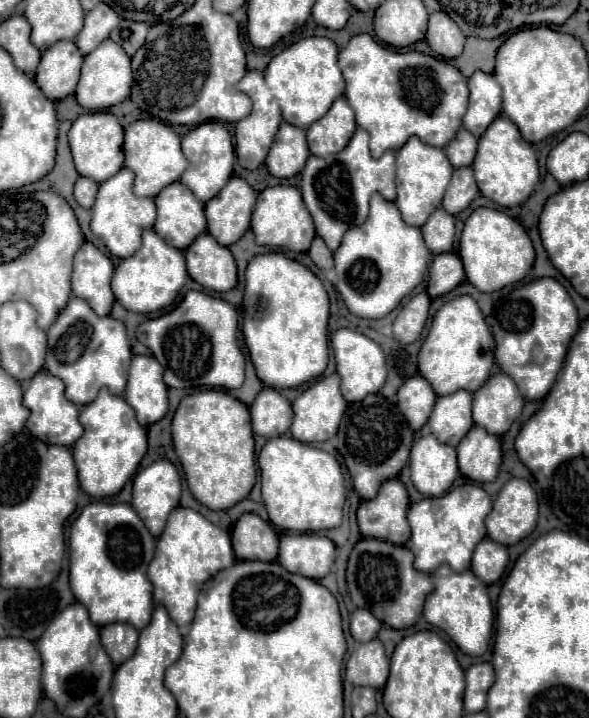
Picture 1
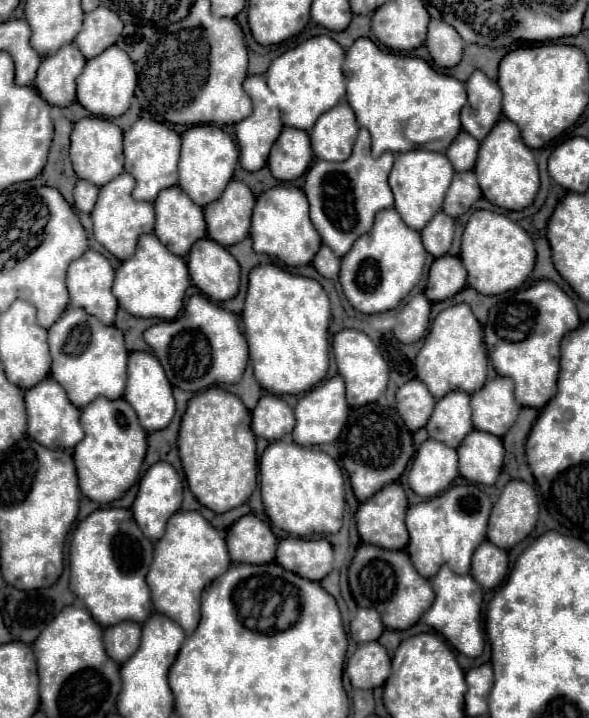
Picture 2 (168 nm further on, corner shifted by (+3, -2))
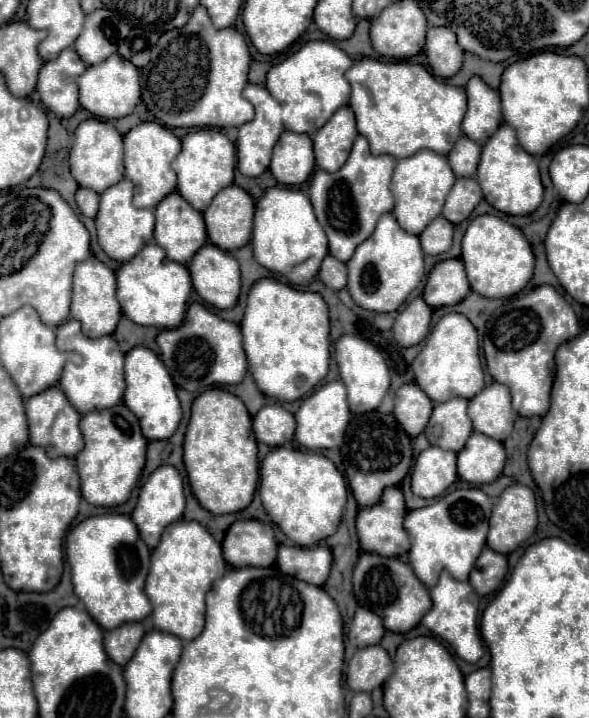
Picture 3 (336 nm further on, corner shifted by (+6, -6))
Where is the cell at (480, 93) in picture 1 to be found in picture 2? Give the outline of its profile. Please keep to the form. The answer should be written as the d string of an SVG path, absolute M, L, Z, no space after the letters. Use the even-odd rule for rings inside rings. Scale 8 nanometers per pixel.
M474 71L466 81L468 105L462 109L462 129L482 141L494 123L500 119L502 91L496 81L490 81L482 71Z

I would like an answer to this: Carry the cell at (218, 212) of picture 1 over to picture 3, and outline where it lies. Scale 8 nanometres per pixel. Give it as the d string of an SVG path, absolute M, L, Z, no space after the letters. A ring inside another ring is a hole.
M229 185L203 213L207 235L213 245L223 251L233 251L249 243L255 203L247 191L237 185Z

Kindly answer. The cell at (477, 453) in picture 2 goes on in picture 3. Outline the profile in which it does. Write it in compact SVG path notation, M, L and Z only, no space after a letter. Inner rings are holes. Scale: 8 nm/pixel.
M473 433L463 451L457 453L457 473L463 481L481 485L493 483L505 465L505 449L497 439Z

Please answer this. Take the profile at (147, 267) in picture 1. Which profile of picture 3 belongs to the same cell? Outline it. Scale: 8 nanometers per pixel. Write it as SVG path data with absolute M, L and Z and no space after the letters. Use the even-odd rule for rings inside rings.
M155 243L145 245L131 261L123 263L117 271L117 299L121 303L123 315L127 315L131 321L139 325L163 329L179 327L187 309L191 289L193 287L187 267L169 261L165 257L165 251Z

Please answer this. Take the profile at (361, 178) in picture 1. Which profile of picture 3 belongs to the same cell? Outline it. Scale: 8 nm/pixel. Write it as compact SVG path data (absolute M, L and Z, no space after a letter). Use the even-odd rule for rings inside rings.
M357 137L351 149L347 163L337 173L327 173L317 169L309 197L317 215L317 221L325 229L329 237L329 253L339 261L347 263L355 253L355 247L363 243L375 229L377 219L383 213L393 211L393 195L391 195L391 171L395 169L395 157L391 155L373 155L365 137Z

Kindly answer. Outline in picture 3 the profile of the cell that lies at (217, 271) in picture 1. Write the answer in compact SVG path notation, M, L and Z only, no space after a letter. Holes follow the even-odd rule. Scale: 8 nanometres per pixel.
M213 243L203 245L189 263L189 273L195 291L205 303L215 309L231 309L237 305L241 291L239 263L227 251Z

